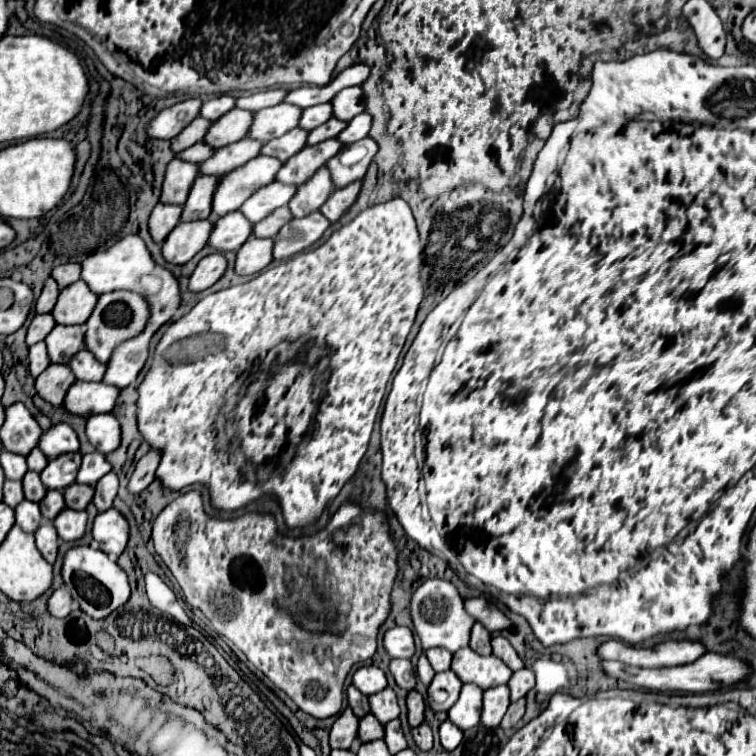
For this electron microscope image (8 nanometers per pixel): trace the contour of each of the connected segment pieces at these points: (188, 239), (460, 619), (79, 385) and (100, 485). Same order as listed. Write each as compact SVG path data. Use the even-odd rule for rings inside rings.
M210 219L180 223L166 237L162 245L162 257L174 265L188 263L206 245L210 229L212 229Z
M428 579L418 585L418 589L410 597L410 617L424 651L428 651L430 647L442 647L450 653L456 653L458 649L468 645L470 629L474 625L474 619L464 611L460 593L450 581L444 579Z
M74 381L64 397L64 407L74 413L88 417L90 413L110 413L116 405L120 389L114 385L106 385L102 381Z
M110 471L110 473L106 473L106 475L94 485L92 503L96 505L96 509L98 509L98 511L110 509L114 497L116 497L116 491L118 491L118 477Z

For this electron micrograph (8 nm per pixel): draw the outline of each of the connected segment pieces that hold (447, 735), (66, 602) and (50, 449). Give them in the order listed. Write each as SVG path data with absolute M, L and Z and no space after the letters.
M444 721L442 725L440 725L440 743L442 743L442 747L444 749L448 749L448 751L452 751L452 749L456 749L458 747L458 743L462 741L462 731L454 725L454 723L450 723L450 721Z
M56 589L50 599L48 599L48 611L54 615L54 617L66 617L70 613L70 593L62 591L62 589Z
M56 423L48 431L42 433L38 447L42 449L42 453L46 453L48 459L52 459L52 457L58 457L62 453L78 451L80 443L78 443L78 437L70 425Z

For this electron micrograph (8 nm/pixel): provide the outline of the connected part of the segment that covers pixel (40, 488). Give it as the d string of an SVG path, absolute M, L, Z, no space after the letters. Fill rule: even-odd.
M34 471L26 473L26 477L22 479L22 485L24 485L24 497L28 501L36 501L38 503L44 497L44 493L46 493L46 487L42 485L40 475L34 473Z

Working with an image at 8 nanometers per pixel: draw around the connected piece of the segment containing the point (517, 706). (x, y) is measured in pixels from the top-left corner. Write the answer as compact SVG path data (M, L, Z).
M524 699L514 701L514 703L508 707L508 711L506 711L506 715L504 715L500 727L502 727L502 729L510 729L510 727L514 727L514 725L522 719L522 715L524 715L524 705L526 705Z

